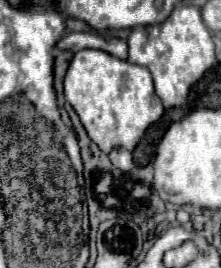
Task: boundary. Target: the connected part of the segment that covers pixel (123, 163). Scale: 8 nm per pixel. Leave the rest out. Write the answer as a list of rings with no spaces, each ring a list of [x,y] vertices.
[[[114,148],[110,154],[110,160],[112,160],[112,164],[116,166],[116,168],[120,168],[120,170],[132,170],[132,166],[134,166],[134,162],[132,162],[132,154],[128,152],[128,150],[124,150],[124,148]]]

